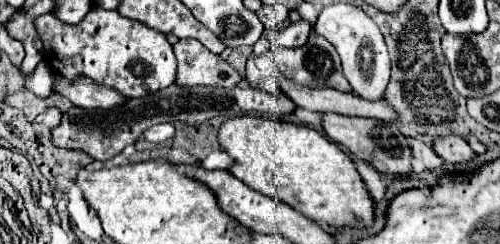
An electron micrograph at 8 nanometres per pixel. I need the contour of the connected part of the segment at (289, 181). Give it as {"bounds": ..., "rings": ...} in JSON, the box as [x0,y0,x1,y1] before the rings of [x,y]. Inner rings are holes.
{"bounds":[219,115,375,227],"rings":[[[241,115],[221,125],[219,143],[233,157],[231,173],[237,179],[305,213],[307,219],[329,227],[359,227],[375,221],[373,199],[351,157],[323,133],[287,121]]]}

